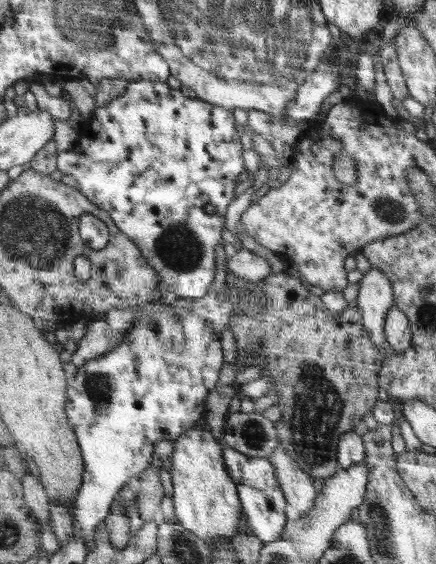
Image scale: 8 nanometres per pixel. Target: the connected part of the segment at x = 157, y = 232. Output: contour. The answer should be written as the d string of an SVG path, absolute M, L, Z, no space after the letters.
M132 81L120 97L110 101L106 107L95 110L90 119L90 133L88 148L58 152L56 157L58 171L61 171L63 175L74 177L78 181L80 193L83 193L84 197L90 198L96 205L100 205L100 209L110 215L116 227L139 246L143 256L148 258L150 265L156 266L160 279L167 287L170 297L200 299L200 297L206 296L211 291L212 281L214 281L214 275L216 275L216 247L222 245L222 231L226 229L226 223L224 223L226 209L236 199L236 193L234 193L236 191L236 177L244 171L244 161L242 161L244 149L242 149L238 133L236 133L232 111L222 109L222 107L204 101L203 98L197 96L194 98L186 97L180 89L170 87L167 81Z

